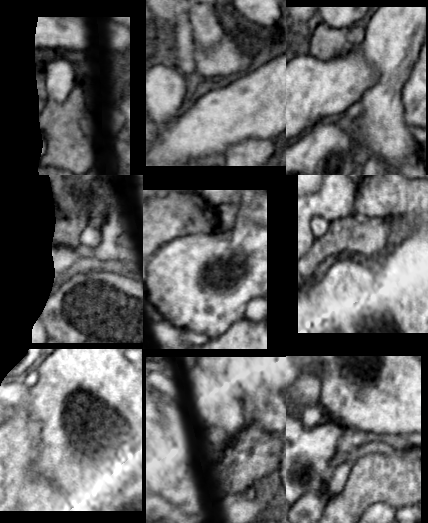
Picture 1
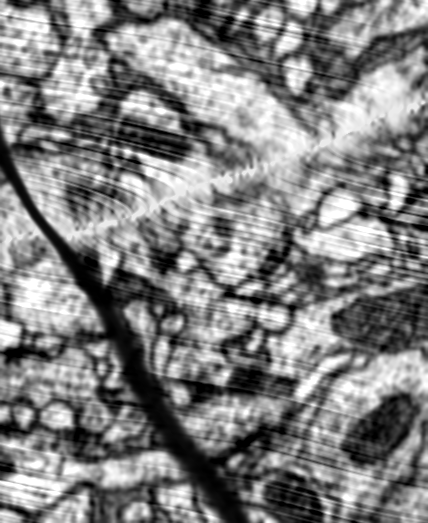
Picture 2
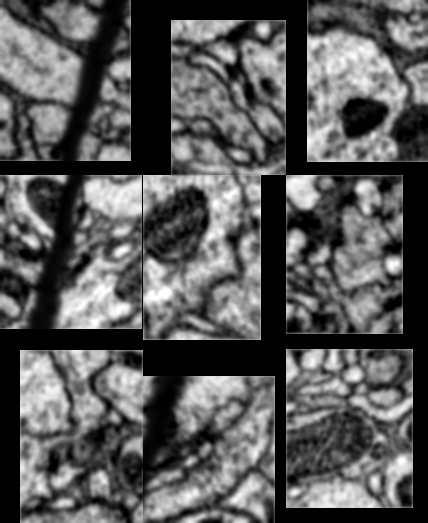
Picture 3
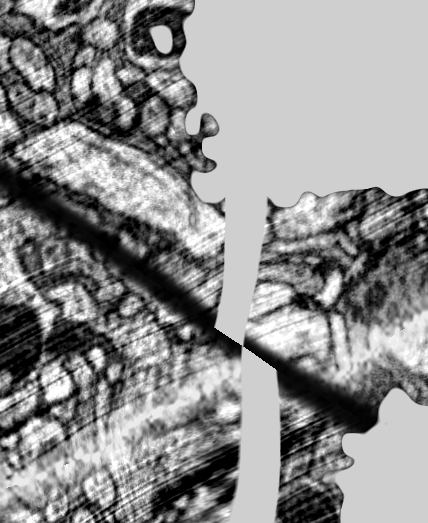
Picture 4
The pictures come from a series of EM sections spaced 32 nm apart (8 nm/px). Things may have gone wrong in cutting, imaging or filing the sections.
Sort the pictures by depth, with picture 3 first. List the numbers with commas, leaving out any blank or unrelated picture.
3, 1, 2, 4

